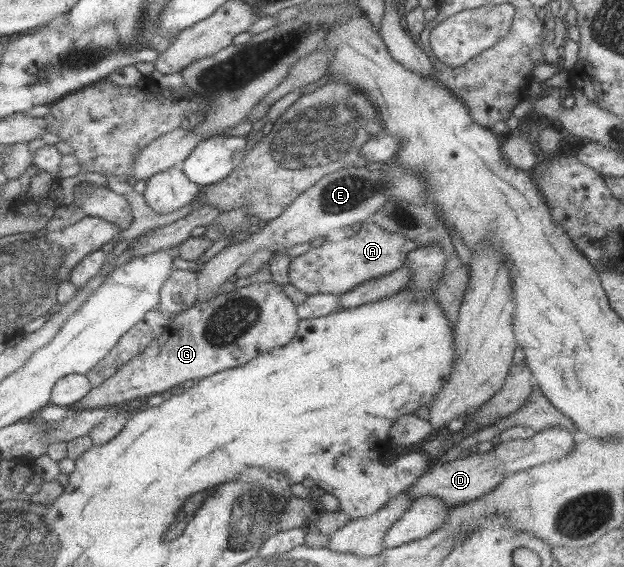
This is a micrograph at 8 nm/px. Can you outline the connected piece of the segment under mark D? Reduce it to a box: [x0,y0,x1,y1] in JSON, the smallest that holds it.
[406,426,574,506]

